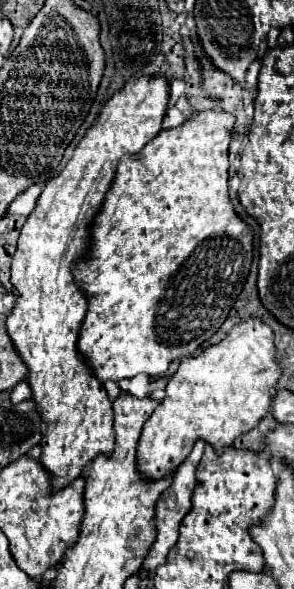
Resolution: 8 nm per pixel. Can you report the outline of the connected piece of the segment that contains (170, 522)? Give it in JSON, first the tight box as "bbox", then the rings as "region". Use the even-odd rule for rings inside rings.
{"bbox":[146,439,206,571],"region":[[[202,439],[196,441],[196,445],[194,445],[192,453],[188,455],[188,459],[176,469],[176,475],[174,475],[174,481],[172,481],[170,489],[168,489],[166,495],[158,501],[158,509],[156,509],[156,513],[158,513],[158,537],[156,537],[152,549],[150,549],[148,557],[146,557],[146,571],[152,571],[152,569],[156,569],[162,561],[166,561],[168,551],[176,545],[178,525],[180,525],[180,521],[184,519],[184,515],[186,515],[186,513],[190,511],[190,507],[192,507],[192,491],[194,491],[194,487],[196,487],[196,467],[198,467],[198,463],[200,463],[200,459],[202,459],[202,455],[204,455],[204,445],[206,445],[206,443],[204,443]]]}

